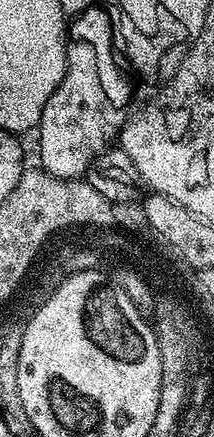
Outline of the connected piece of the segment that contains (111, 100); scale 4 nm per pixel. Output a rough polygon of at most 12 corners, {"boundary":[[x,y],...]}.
{"boundary":[[125,92],[49,94],[40,167],[75,180],[118,139]]}

